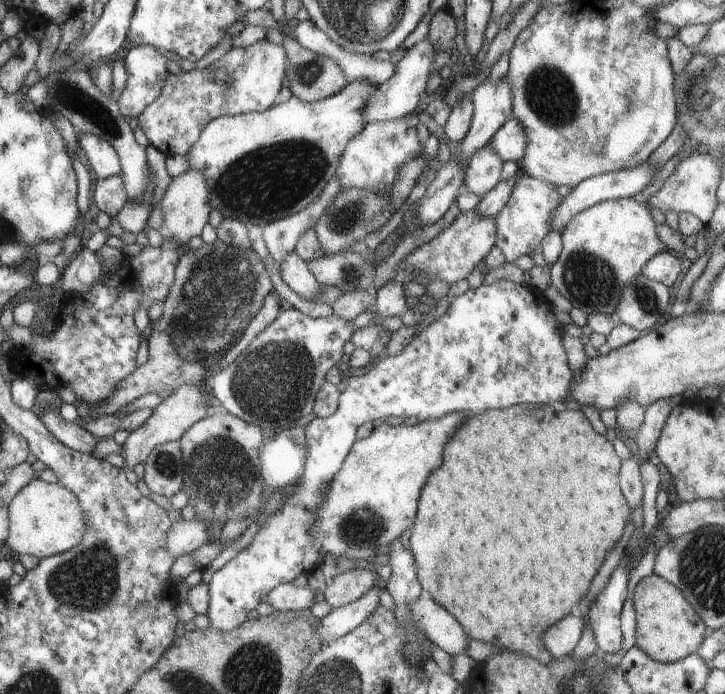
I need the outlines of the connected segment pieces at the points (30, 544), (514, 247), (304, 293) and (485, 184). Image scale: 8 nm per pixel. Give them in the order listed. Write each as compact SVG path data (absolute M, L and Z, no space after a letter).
M36 479L25 484L19 494L12 499L9 508L9 535L6 544L14 552L14 556L20 554L32 554L39 559L69 551L83 540L88 528L85 523L85 512L79 497L66 485L48 483L43 479Z
M519 173L516 184L506 206L497 214L496 247L504 253L506 262L512 263L522 254L530 254L532 250L541 250L542 239L549 230L551 212L562 200L556 191L556 185Z
M294 251L284 258L277 266L282 280L303 299L319 299L323 293L323 284L318 283L316 277L310 272L307 260L302 260Z
M485 144L478 149L468 162L464 192L486 194L501 180L504 161L493 151L492 145Z

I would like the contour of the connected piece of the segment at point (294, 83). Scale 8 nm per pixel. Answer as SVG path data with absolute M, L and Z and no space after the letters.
M286 30L282 34L283 44L287 48L289 58L287 75L290 81L290 90L294 95L300 97L303 101L317 101L335 95L347 86L349 83L348 76L346 76L344 68L341 68L336 60L304 48L298 40L289 37Z

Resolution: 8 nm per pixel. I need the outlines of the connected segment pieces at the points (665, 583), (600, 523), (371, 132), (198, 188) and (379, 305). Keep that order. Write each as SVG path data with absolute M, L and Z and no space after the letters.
M656 573L640 579L633 594L636 613L636 645L654 660L673 663L697 652L704 640L703 617L694 612L690 601L664 577Z
M520 404L512 408L492 409L480 414L470 414L446 444L443 464L427 480L419 499L419 511L416 522L412 523L410 538L411 551L414 553L418 568L419 581L425 594L430 595L450 614L456 617L470 639L490 642L499 649L508 649L531 656L542 664L552 662L551 652L543 645L543 633L570 614L572 606L586 594L592 578L602 566L606 552L620 540L626 522L630 520L630 505L622 494L619 483L620 458L614 452L614 446L596 434L591 421L583 412L558 412L558 406L547 404Z
M405 117L366 124L363 131L348 142L339 168L335 172L339 176L341 190L358 187L372 189L373 193L390 192L397 168L403 162L420 156L419 150L415 127L408 127Z
M188 169L183 174L172 177L162 199L162 212L164 223L162 230L167 238L174 239L184 250L186 244L193 236L200 236L204 224L208 222L208 214L212 210L209 201L209 184L205 174L200 169Z
M394 279L382 285L377 290L375 305L378 315L386 318L399 316L404 327L411 327L417 323L419 313L408 308L408 304L406 304L407 296L404 295L402 285Z

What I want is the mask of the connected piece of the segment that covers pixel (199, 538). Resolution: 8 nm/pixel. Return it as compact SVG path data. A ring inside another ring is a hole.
M198 519L176 521L168 536L168 550L177 558L208 543L207 526Z

